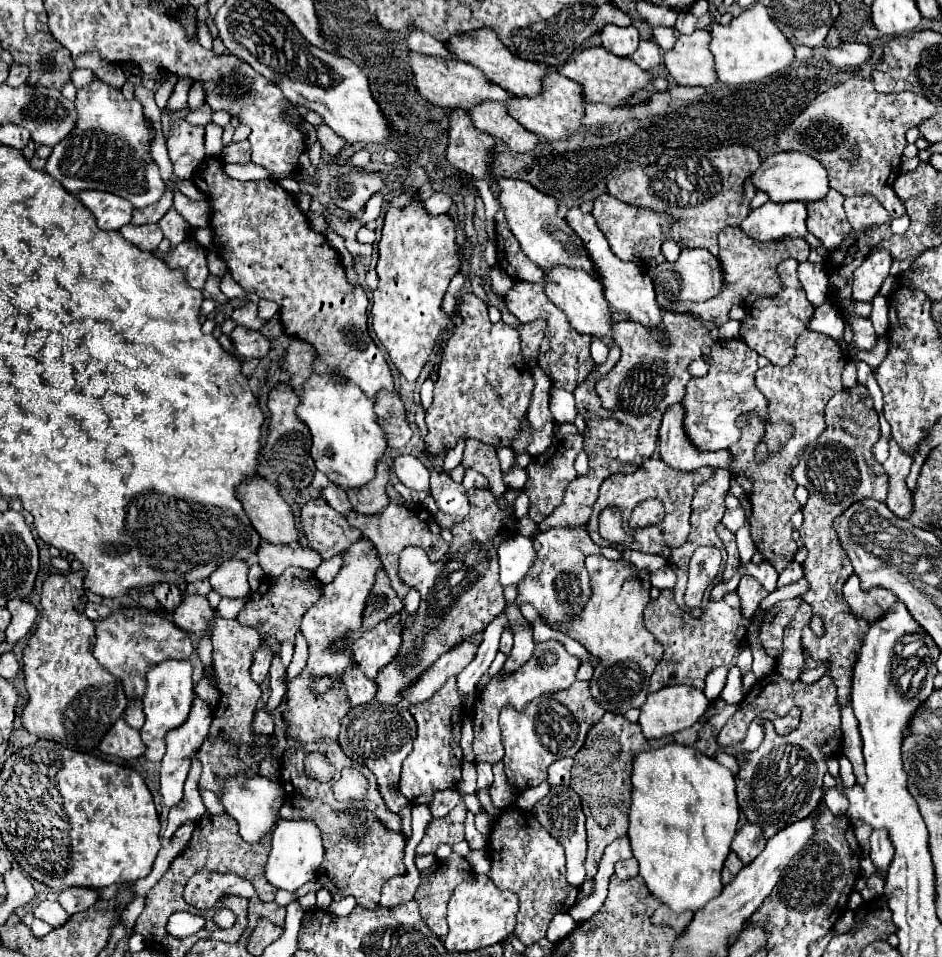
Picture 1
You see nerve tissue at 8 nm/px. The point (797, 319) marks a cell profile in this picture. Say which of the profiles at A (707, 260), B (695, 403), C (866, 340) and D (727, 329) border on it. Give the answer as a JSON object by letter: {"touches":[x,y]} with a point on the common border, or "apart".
{"A":"apart","B":{"touches":[749,345]},"C":"apart","D":{"touches":[740,330]}}

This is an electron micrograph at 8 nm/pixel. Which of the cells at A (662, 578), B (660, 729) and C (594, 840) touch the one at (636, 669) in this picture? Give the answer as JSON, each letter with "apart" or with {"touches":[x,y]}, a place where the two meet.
{"A":{"touches":[650,580]},"B":{"touches":[645,700]},"C":{"touches":[615,712]}}

